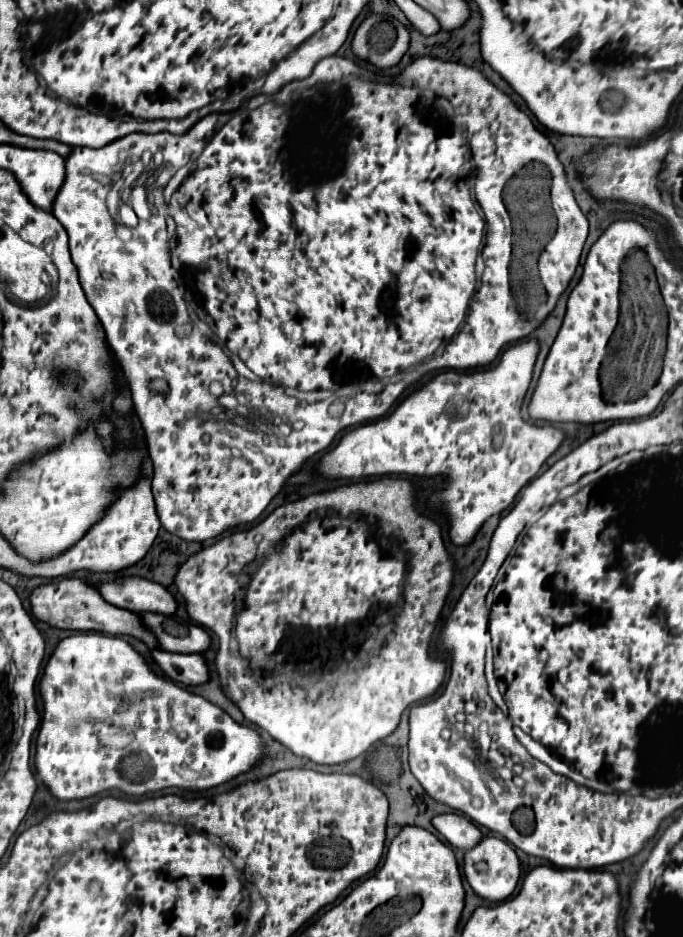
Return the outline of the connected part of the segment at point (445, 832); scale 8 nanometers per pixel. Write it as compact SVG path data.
M446 813L446 815L436 815L432 819L432 825L436 831L452 845L462 851L468 851L480 843L484 837L482 831L464 815L458 813Z

